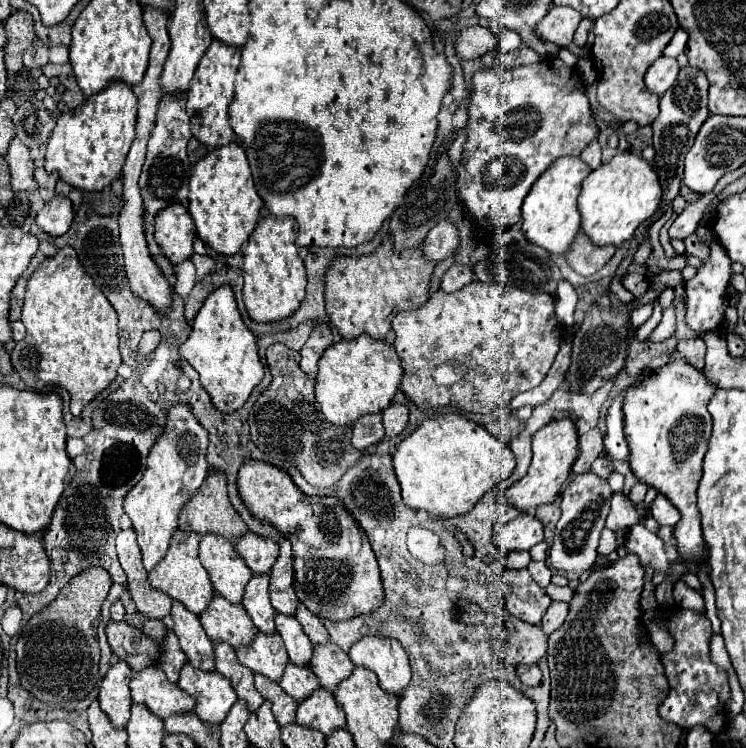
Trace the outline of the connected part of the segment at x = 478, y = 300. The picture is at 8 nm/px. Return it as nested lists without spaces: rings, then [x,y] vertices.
[[[480,281],[452,293],[432,293],[422,307],[400,311],[392,321],[392,329],[396,333],[394,349],[404,369],[402,391],[420,407],[456,405],[468,413],[490,413],[506,407],[518,393],[540,385],[558,353],[562,331],[554,313],[554,297]]]

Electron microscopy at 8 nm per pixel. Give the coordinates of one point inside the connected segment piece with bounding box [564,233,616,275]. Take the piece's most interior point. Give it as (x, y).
(583, 257)

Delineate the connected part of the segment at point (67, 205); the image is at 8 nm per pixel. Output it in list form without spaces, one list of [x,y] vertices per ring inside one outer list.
[[[56,193],[48,203],[44,203],[40,213],[36,215],[38,227],[42,227],[52,237],[58,237],[58,235],[66,233],[72,219],[74,219],[72,203],[62,193]]]

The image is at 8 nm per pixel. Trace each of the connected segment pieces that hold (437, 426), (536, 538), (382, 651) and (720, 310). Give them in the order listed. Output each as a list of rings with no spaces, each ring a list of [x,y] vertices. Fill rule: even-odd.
[[[446,413],[424,419],[404,437],[396,447],[392,465],[402,487],[402,499],[410,509],[424,509],[434,517],[448,519],[470,511],[488,489],[514,471],[516,459],[510,447],[482,425]]]
[[[520,513],[514,521],[502,525],[500,533],[494,531],[494,543],[502,547],[502,551],[522,551],[544,539],[542,523],[532,513]]]
[[[368,635],[356,641],[348,655],[354,665],[372,669],[380,679],[380,687],[388,693],[398,695],[410,683],[408,653],[400,645],[400,641],[392,637]]]
[[[718,241],[712,243],[710,247],[710,257],[704,261],[704,265],[698,269],[698,275],[690,281],[686,281],[686,325],[696,333],[696,335],[706,335],[708,331],[716,331],[724,323],[724,315],[728,309],[728,279],[730,279],[730,259],[722,247],[718,247]]]

